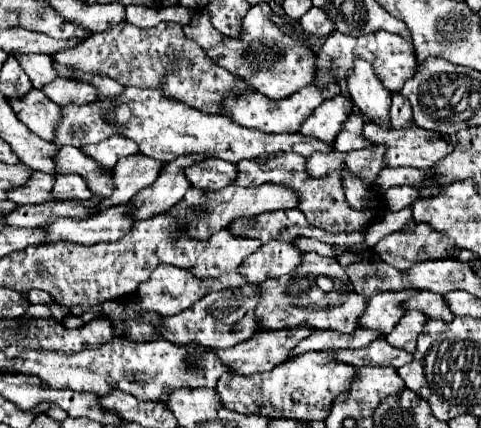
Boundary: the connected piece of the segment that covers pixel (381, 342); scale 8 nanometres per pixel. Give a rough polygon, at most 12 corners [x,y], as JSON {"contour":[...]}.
{"contour":[[384,337],[362,349],[340,349],[336,359],[354,367],[402,367],[412,353],[392,347]]}

